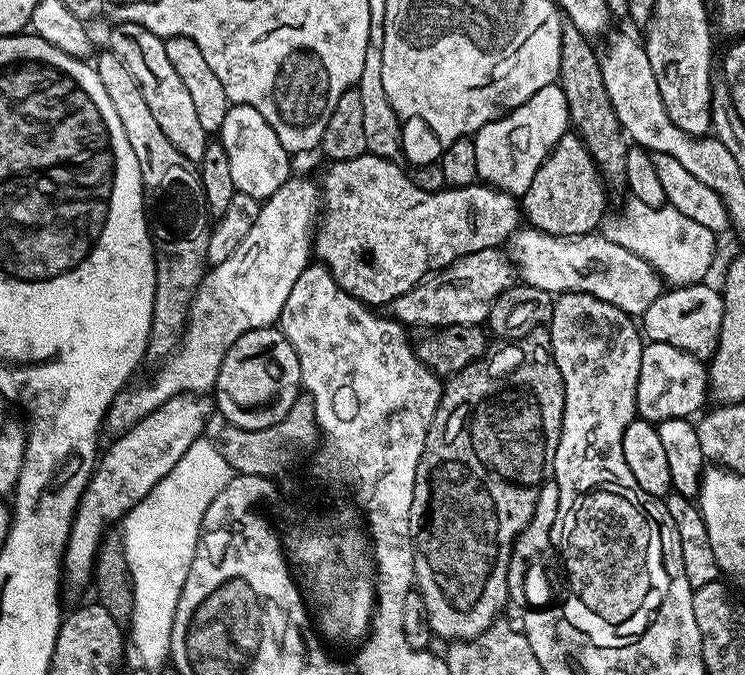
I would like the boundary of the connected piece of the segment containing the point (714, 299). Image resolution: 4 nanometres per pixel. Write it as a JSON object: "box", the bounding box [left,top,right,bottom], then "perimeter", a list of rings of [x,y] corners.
{"box":[642,282,722,361],"perimeter":[[[708,282],[672,286],[661,292],[658,298],[654,298],[654,302],[650,302],[642,317],[642,332],[651,342],[678,346],[678,350],[707,361],[715,354],[718,346],[722,314],[721,293],[716,288],[712,289]]]}

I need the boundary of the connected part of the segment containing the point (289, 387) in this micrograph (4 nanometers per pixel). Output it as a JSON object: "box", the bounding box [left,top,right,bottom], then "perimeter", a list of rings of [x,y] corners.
{"box":[214,326,301,430],"perimeter":[[[273,326],[242,334],[242,338],[238,338],[238,342],[234,342],[230,350],[226,350],[226,358],[216,379],[214,404],[218,412],[228,419],[227,423],[231,427],[242,430],[262,430],[282,422],[282,418],[286,418],[290,406],[294,406],[301,392],[298,354],[294,354],[294,346],[290,346],[290,342],[279,327]]]}

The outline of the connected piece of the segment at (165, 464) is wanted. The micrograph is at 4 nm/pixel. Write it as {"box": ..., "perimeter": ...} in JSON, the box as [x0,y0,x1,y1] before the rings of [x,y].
{"box":[62,394,214,588],"perimeter":[[[196,394],[175,396],[158,410],[143,416],[127,432],[119,433],[105,452],[103,449],[94,475],[76,507],[76,517],[72,519],[62,569],[63,579],[67,583],[69,580],[74,587],[80,588],[93,579],[100,543],[105,533],[115,525],[112,523],[123,521],[128,511],[138,506],[138,502],[142,502],[142,498],[146,498],[146,494],[150,494],[150,490],[154,490],[154,486],[158,486],[158,482],[166,478],[174,466],[178,466],[178,458],[182,458],[182,454],[186,454],[186,450],[205,435],[204,419],[211,412],[214,412],[211,399]]]}

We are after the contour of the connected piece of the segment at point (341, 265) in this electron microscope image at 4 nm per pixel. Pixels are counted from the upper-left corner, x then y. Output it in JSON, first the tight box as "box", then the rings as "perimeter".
{"box":[314,154,522,306],"perimeter":[[[365,154],[359,156],[358,158],[350,158],[349,160],[334,160],[331,161],[327,166],[328,173],[324,176],[324,184],[322,180],[322,200],[326,205],[326,212],[328,208],[328,220],[321,219],[319,221],[318,227],[314,233],[314,256],[319,263],[323,264],[324,267],[330,270],[330,274],[334,278],[334,282],[338,282],[338,286],[342,286],[342,290],[346,290],[346,294],[350,294],[354,298],[358,298],[363,302],[363,304],[367,304],[369,306],[380,306],[376,304],[384,304],[384,306],[391,305],[391,302],[394,298],[398,298],[402,294],[406,294],[406,290],[410,290],[415,284],[420,283],[421,280],[424,279],[425,276],[434,273],[441,272],[444,268],[448,268],[453,264],[456,260],[461,260],[463,256],[469,256],[472,252],[477,252],[478,250],[486,250],[487,248],[500,248],[505,242],[507,242],[513,235],[516,233],[517,228],[521,227],[522,224],[522,208],[518,203],[517,197],[512,196],[509,192],[504,192],[500,188],[494,188],[490,184],[485,184],[483,182],[477,182],[475,184],[471,184],[470,186],[462,186],[461,188],[450,188],[443,187],[439,192],[427,192],[426,190],[422,190],[419,188],[414,181],[412,181],[411,175],[406,171],[403,172],[402,169],[399,168],[399,163],[396,160],[387,160],[386,158],[382,158],[381,156],[374,156],[371,154]]]}

